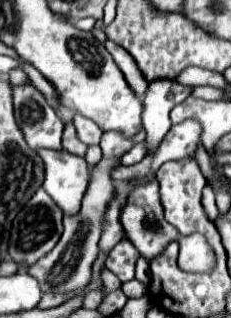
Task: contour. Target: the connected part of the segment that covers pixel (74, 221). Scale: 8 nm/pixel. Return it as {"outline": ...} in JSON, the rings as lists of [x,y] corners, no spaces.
{"outline":[[[105,132],[101,138],[101,150],[103,150],[103,160],[91,168],[91,184],[89,190],[83,198],[83,206],[79,210],[79,216],[67,216],[63,220],[63,236],[57,242],[57,246],[43,256],[43,260],[39,260],[39,264],[33,264],[31,268],[27,268],[27,274],[35,276],[35,280],[39,280],[39,288],[41,292],[69,292],[69,290],[79,290],[83,286],[89,284],[91,280],[91,264],[95,262],[95,256],[99,254],[99,234],[101,234],[101,220],[103,220],[103,212],[107,202],[113,198],[115,188],[111,184],[111,170],[117,164],[117,158],[121,154],[125,154],[127,150],[131,150],[137,142],[141,142],[145,136],[145,132],[139,132],[139,136],[133,136],[133,140],[127,140],[127,136],[119,136],[119,132]]]}

